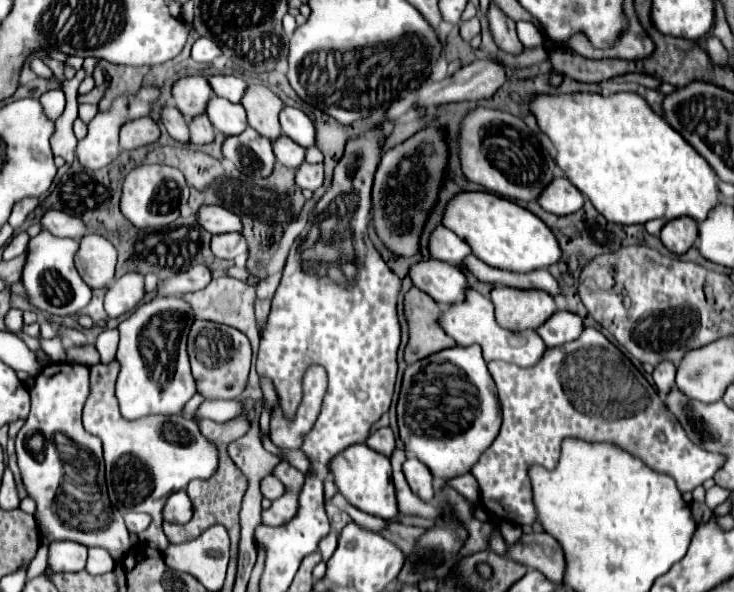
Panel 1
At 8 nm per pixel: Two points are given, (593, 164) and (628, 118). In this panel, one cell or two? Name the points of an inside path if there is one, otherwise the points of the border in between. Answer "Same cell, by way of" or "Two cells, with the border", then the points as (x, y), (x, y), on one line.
Same cell, by way of (607, 139)

